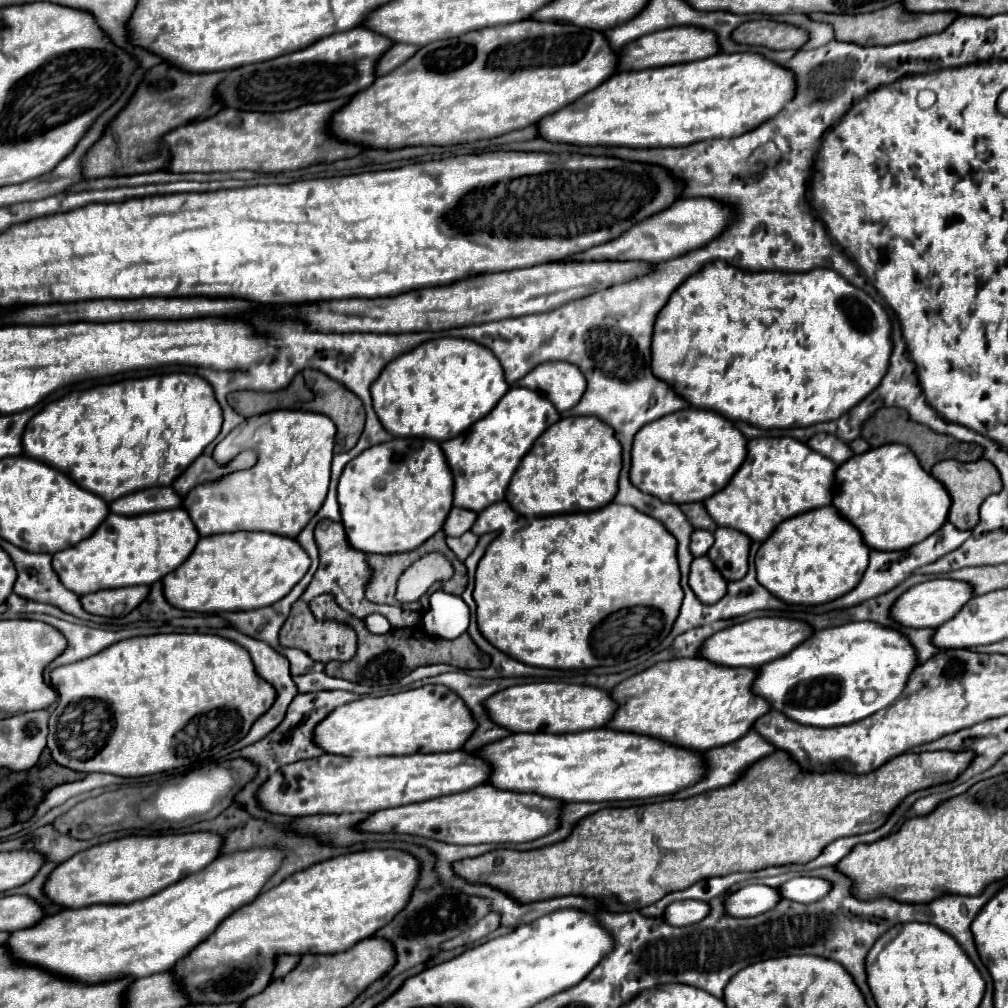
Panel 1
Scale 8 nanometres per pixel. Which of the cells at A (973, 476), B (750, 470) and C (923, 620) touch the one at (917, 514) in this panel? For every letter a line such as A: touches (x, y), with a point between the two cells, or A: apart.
A: touches (946, 491)
B: touches (833, 484)
C: apart

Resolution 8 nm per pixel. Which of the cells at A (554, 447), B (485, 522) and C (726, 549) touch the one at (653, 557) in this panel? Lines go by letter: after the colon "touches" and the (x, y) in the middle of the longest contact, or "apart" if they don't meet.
A: touches (565, 512)
B: touches (508, 524)
C: apart

